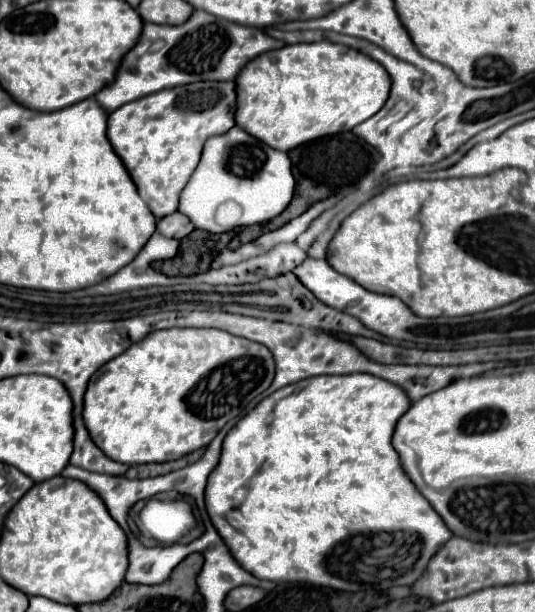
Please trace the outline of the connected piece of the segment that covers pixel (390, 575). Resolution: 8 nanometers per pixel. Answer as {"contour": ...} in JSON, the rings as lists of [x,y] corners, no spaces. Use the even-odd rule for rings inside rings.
{"contour":[[[356,373],[356,375],[318,375],[318,377],[302,379],[300,383],[282,387],[272,395],[264,397],[250,413],[246,413],[224,437],[222,457],[214,467],[214,473],[210,473],[210,481],[206,487],[206,511],[214,527],[218,529],[220,537],[224,539],[226,547],[230,549],[232,557],[238,561],[238,565],[242,565],[242,569],[246,569],[254,577],[266,581],[314,583],[314,585],[332,587],[338,591],[352,591],[352,593],[368,591],[368,589],[378,591],[378,589],[388,589],[392,585],[414,583],[424,573],[428,559],[444,545],[444,541],[448,541],[448,537],[452,537],[452,533],[438,517],[438,513],[428,505],[428,501],[408,481],[406,473],[400,467],[398,453],[390,443],[396,421],[406,413],[408,407],[410,407],[410,399],[394,383],[388,383],[386,379],[368,373]],[[384,533],[404,533],[416,539],[392,539],[392,535],[384,535]]]}

